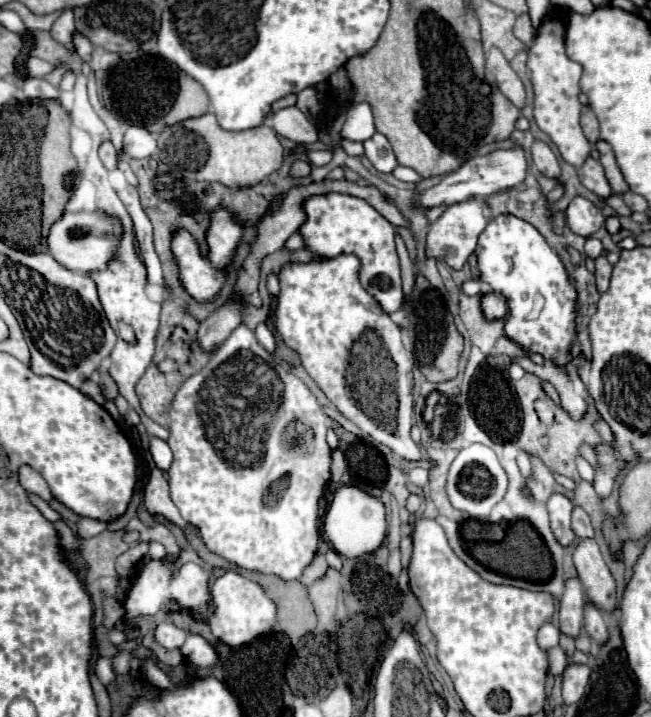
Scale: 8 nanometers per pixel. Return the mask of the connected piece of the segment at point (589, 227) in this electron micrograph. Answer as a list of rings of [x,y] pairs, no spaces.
[[[574,197],[566,209],[566,225],[582,237],[590,237],[604,225],[604,215],[600,207],[584,197]]]

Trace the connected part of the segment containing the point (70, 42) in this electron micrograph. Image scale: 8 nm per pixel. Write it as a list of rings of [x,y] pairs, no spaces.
[[[66,9],[66,11],[62,11],[62,15],[56,19],[56,23],[52,25],[52,37],[56,39],[56,41],[60,41],[70,53],[74,53],[76,51],[76,47],[74,47],[74,15],[72,15],[72,11],[70,9]]]

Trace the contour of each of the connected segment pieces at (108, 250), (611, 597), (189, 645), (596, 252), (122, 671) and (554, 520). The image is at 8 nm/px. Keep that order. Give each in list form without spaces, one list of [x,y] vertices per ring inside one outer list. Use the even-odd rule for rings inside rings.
[[[102,211],[64,213],[62,219],[58,219],[50,229],[48,251],[54,255],[54,259],[58,263],[62,263],[68,269],[74,269],[80,273],[102,271],[116,257],[118,241],[122,237],[122,233],[124,233],[122,223],[116,217],[106,215]]]
[[[580,539],[576,543],[574,565],[578,569],[578,579],[584,585],[588,601],[604,611],[614,611],[618,605],[614,579],[594,539]]]
[[[190,633],[186,643],[180,647],[182,655],[196,667],[208,667],[214,663],[216,659],[216,651],[214,647],[202,637],[202,635],[196,635],[196,633]]]
[[[586,239],[584,253],[586,253],[586,257],[590,257],[590,259],[596,259],[596,257],[600,257],[600,255],[604,253],[604,249],[602,249],[602,243],[600,243],[598,239]]]
[[[118,651],[118,653],[112,657],[112,667],[114,667],[116,675],[126,675],[126,673],[130,671],[130,661],[132,661],[130,651]]]
[[[552,493],[546,501],[548,513],[550,513],[550,523],[552,529],[558,531],[560,535],[560,545],[572,545],[576,541],[574,531],[570,529],[570,513],[572,513],[572,501],[566,495]]]

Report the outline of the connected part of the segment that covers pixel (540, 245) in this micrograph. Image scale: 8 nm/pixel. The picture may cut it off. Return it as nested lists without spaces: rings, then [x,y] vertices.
[[[508,213],[498,215],[490,219],[488,227],[480,233],[480,241],[474,253],[478,257],[480,281],[488,283],[490,289],[496,291],[498,295],[504,295],[504,301],[508,303],[510,317],[506,319],[506,325],[504,325],[506,335],[514,343],[524,347],[528,353],[540,353],[544,359],[556,359],[558,351],[568,351],[574,337],[576,289],[570,283],[560,257],[552,251],[552,247],[546,243],[540,231],[532,227],[528,221],[518,219],[514,215],[508,215]]]

